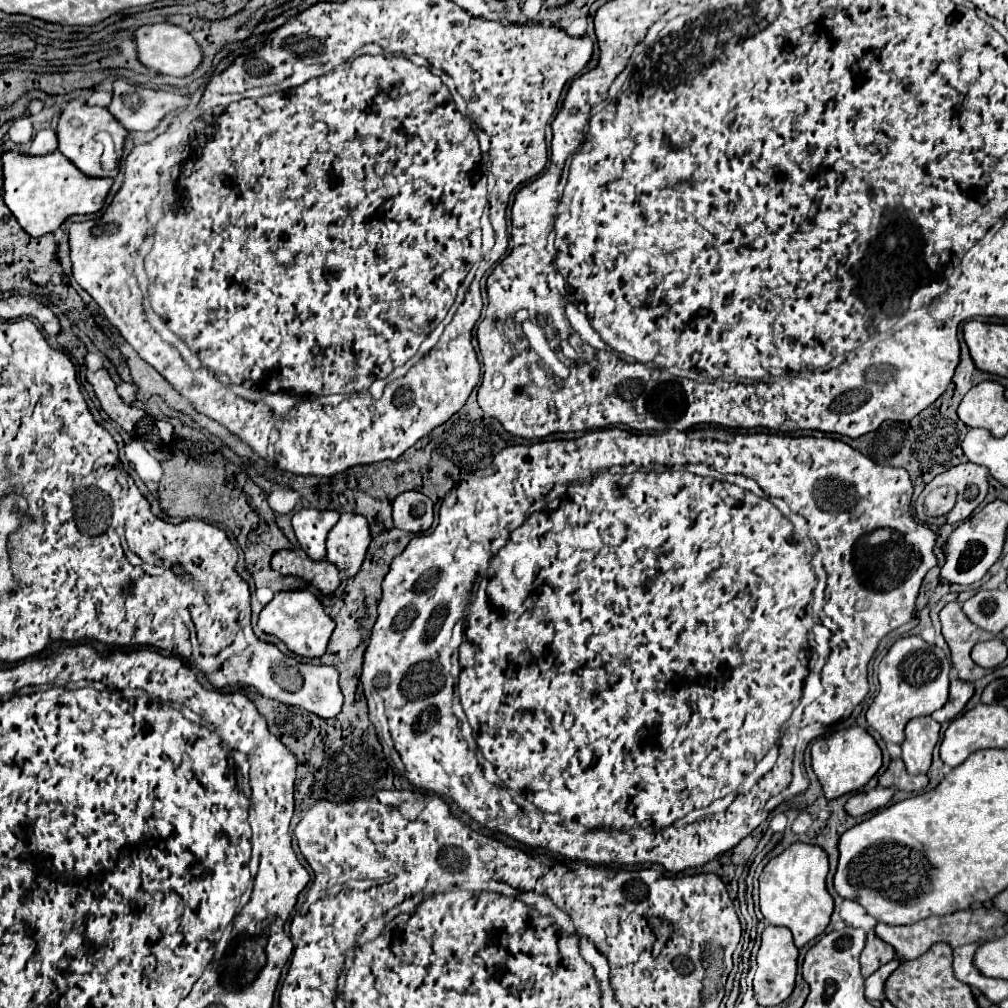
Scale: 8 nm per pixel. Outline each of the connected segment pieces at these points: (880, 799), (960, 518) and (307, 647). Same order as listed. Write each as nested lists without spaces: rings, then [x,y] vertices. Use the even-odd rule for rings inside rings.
[[[874,788],[870,792],[858,792],[854,796],[848,798],[844,810],[850,814],[850,816],[862,816],[862,814],[868,814],[872,810],[878,810],[882,806],[886,806],[890,802],[890,798],[894,796],[894,788]]]
[[[972,462],[952,466],[950,470],[942,472],[938,478],[934,478],[922,490],[922,494],[916,500],[916,516],[918,516],[920,522],[936,524],[936,526],[942,526],[942,522],[950,522],[950,524],[964,522],[982,504],[982,500],[986,498],[986,492],[988,492],[988,470],[984,466],[972,464]],[[938,486],[952,486],[952,488],[956,488],[958,502],[956,502],[956,506],[952,508],[950,514],[940,516],[940,518],[928,518],[922,512],[922,504],[924,504],[924,498]]]
[[[288,590],[288,592],[274,594],[272,602],[264,606],[258,618],[258,628],[264,634],[276,636],[286,644],[290,652],[302,658],[320,658],[326,652],[334,626],[336,626],[334,620],[324,612],[320,600],[308,590]]]

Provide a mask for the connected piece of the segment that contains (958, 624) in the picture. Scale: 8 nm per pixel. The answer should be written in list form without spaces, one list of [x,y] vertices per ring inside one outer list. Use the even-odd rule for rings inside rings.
[[[950,602],[940,610],[940,622],[942,622],[942,636],[950,646],[952,664],[958,672],[958,678],[966,682],[976,682],[978,678],[990,674],[990,670],[984,670],[972,662],[970,650],[974,648],[974,644],[990,640],[992,634],[972,624],[970,618],[962,612],[962,606],[958,602]]]

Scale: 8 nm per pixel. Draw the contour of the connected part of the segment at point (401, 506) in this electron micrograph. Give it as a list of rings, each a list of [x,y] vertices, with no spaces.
[[[410,490],[410,492],[402,492],[396,496],[394,504],[392,504],[392,518],[394,518],[394,526],[406,532],[426,532],[432,522],[434,522],[434,512],[432,512],[434,504],[428,496]]]

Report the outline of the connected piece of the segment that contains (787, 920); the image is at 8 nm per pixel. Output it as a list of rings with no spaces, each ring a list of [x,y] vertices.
[[[796,842],[772,858],[760,874],[760,912],[770,926],[786,926],[794,934],[796,948],[820,936],[830,924],[834,900],[826,890],[828,856],[820,846]]]

